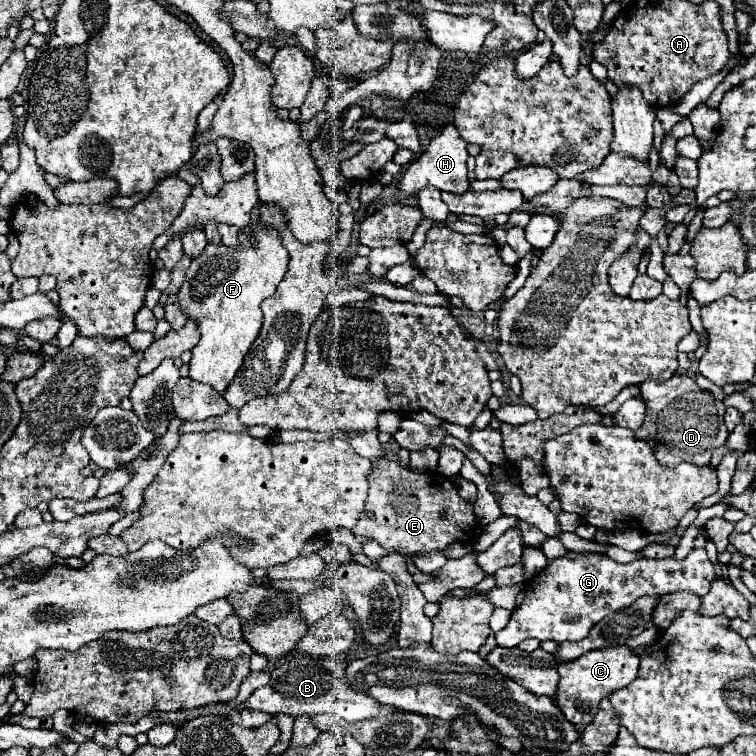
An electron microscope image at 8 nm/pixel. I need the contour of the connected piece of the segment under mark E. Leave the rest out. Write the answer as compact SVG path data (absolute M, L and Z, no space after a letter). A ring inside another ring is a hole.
M374 459L368 485L364 511L352 529L360 543L374 539L386 551L412 557L434 549L446 549L452 543L468 543L469 532L478 530L474 507L458 495L452 479L434 473L416 473L396 461ZM374 511L378 511L378 515L374 515Z

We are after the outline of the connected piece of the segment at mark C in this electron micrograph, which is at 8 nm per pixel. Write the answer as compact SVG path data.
M614 645L608 649L588 651L586 655L580 655L578 659L572 659L566 663L558 663L560 681L556 691L556 703L566 715L566 719L574 725L590 723L604 695L610 695L612 691L622 689L636 679L638 661L640 659L638 655L634 655L634 649L630 649L628 645Z

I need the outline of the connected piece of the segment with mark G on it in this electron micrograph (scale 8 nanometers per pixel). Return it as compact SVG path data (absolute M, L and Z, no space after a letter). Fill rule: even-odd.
M692 549L682 561L668 559L638 559L628 565L618 565L606 555L596 553L566 553L554 559L526 585L524 601L512 611L510 623L496 633L500 647L516 647L528 637L540 641L580 641L606 615L630 607L642 595L666 595L678 589L694 591L704 597L710 583L716 579L714 565L708 561L706 549Z

